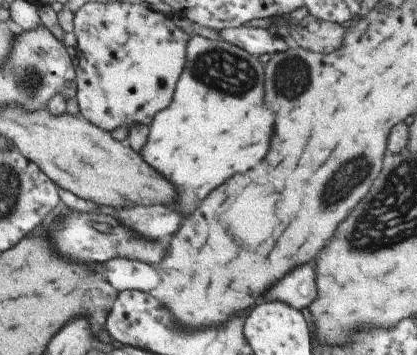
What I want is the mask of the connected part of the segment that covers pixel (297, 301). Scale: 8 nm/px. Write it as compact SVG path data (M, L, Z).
M302 265L298 269L294 269L291 273L288 273L281 281L276 283L275 287L272 287L262 298L258 299L258 303L254 306L259 305L260 303L270 302L270 301L280 301L296 310L302 310L305 307L309 307L310 303L313 303L316 300L316 283L314 283L316 277L314 277L315 269L312 265Z

